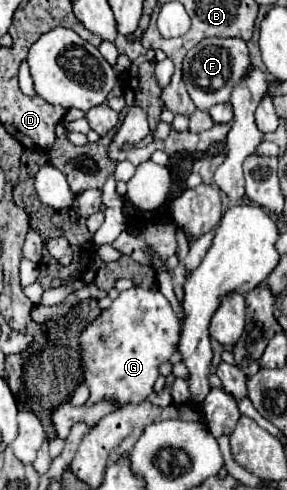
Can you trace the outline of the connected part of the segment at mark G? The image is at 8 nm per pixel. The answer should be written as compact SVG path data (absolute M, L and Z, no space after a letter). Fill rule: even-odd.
M132 287L112 301L110 309L90 323L80 335L84 381L90 389L88 403L114 399L116 403L142 403L158 379L158 365L168 361L180 339L180 321L168 299L158 289Z

